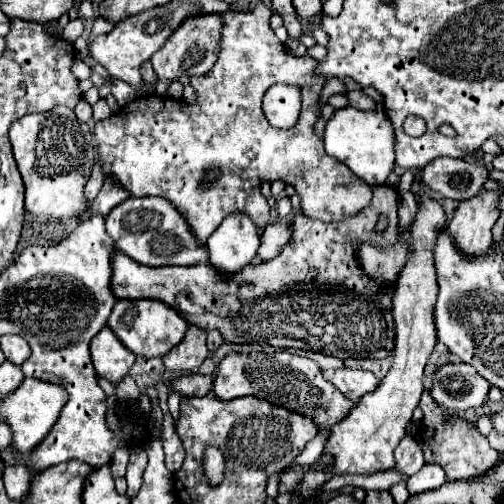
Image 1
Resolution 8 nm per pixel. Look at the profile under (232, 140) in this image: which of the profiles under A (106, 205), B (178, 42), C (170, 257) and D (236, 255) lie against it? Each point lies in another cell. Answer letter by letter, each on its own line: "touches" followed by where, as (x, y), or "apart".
A: touches (119, 184)
B: touches (217, 54)
C: touches (177, 209)
D: touches (228, 215)

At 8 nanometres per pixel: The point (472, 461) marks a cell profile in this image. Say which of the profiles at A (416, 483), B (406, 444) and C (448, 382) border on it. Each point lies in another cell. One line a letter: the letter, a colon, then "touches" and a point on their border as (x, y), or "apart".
A: touches (439, 466)
B: touches (421, 449)
C: touches (440, 405)

